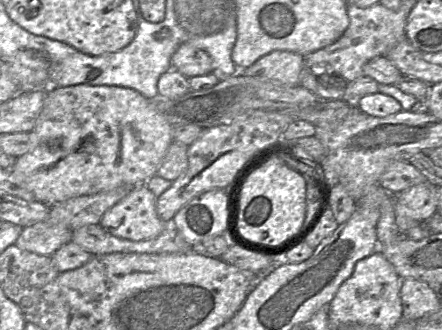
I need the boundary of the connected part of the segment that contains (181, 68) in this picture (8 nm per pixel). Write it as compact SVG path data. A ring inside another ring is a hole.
M190 43L181 44L171 58L172 68L187 78L207 75L213 72L210 55Z

